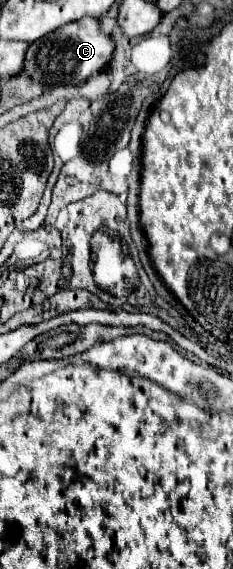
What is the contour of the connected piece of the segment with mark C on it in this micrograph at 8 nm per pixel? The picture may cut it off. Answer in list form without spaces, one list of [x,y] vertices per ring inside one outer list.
[[[84,17],[44,35],[40,41],[34,41],[26,51],[24,71],[28,73],[28,77],[32,77],[32,81],[48,89],[56,89],[58,85],[68,85],[70,81],[84,83],[94,73],[98,73],[108,65],[112,51],[114,51],[114,43],[108,35],[100,33],[100,21],[92,17]]]

